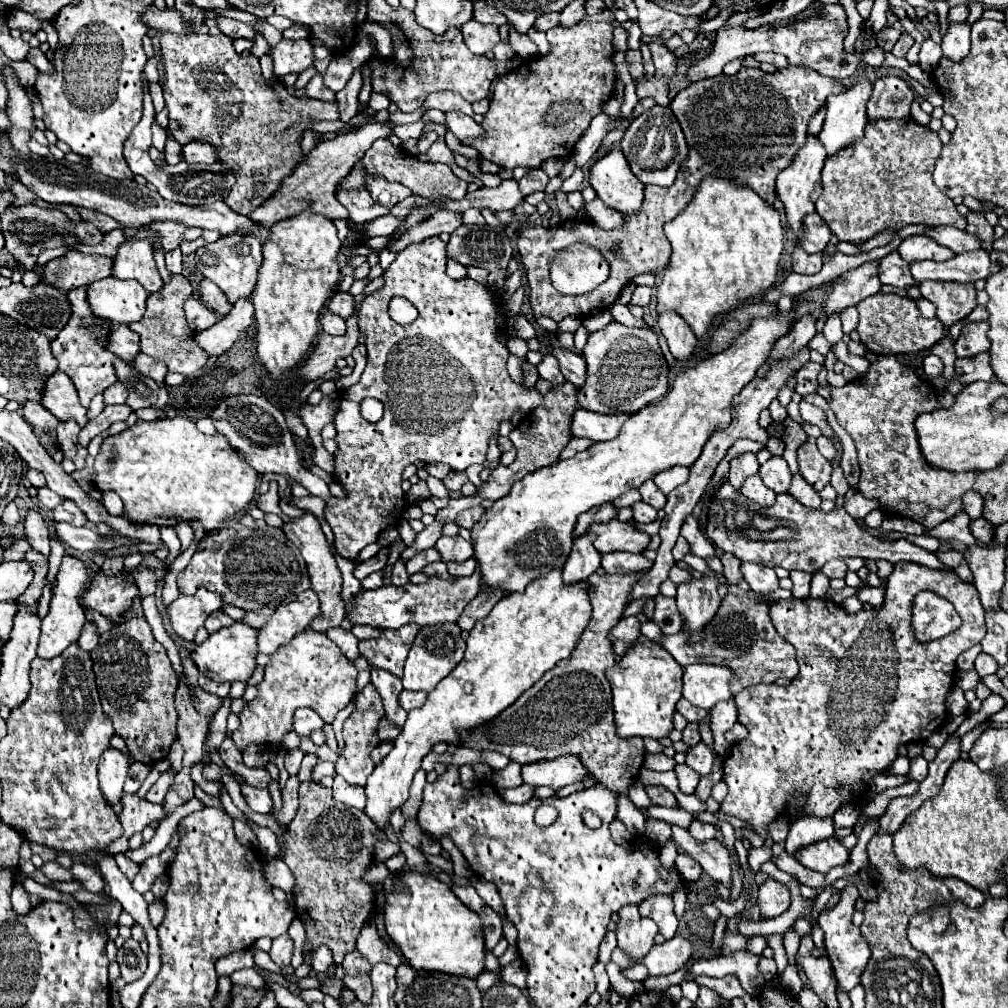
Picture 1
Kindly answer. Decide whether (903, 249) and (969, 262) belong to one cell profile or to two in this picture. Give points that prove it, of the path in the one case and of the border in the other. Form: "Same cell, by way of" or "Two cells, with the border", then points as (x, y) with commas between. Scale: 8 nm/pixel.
Two cells, with the border (910, 264), (915, 261), (924, 260), (943, 262), (947, 261), (947, 259), (952, 259), (954, 257), (954, 254)

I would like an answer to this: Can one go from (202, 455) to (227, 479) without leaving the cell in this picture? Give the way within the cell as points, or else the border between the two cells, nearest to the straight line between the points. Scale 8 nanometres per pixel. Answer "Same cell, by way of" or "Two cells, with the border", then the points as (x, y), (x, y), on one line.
Same cell, by way of (216, 469)

